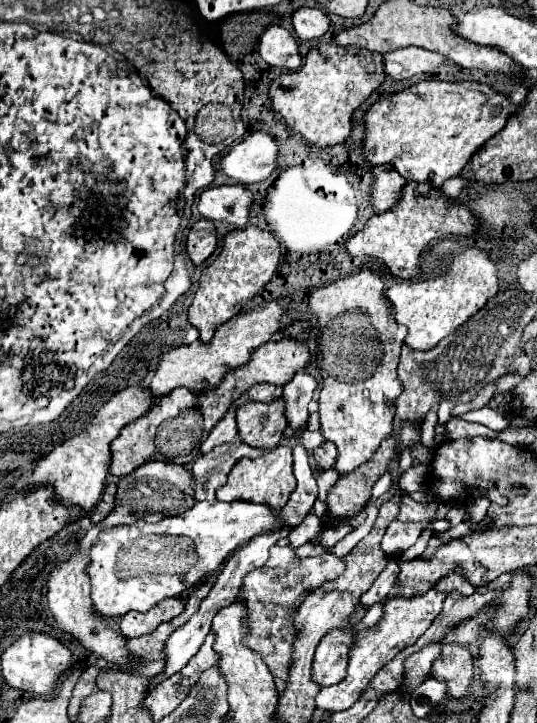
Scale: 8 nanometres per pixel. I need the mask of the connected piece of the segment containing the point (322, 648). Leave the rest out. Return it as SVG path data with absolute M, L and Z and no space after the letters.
M358 605L356 613L350 619L350 625L340 631L330 631L316 647L314 661L312 661L312 681L316 681L320 687L336 685L346 677L348 651L350 651L354 637L356 637L350 629L364 615L366 615L366 609L362 605Z

